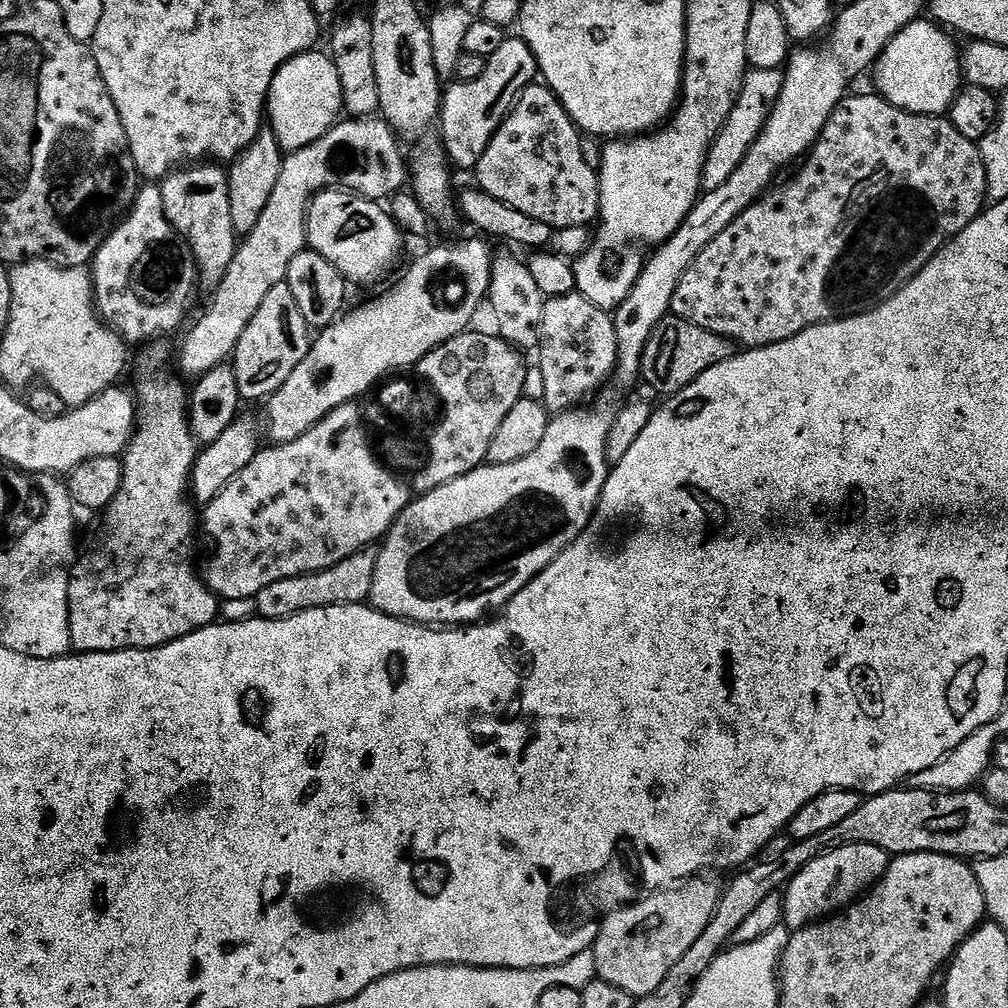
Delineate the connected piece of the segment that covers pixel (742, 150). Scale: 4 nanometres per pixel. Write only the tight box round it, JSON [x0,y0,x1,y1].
[700,68,784,192]

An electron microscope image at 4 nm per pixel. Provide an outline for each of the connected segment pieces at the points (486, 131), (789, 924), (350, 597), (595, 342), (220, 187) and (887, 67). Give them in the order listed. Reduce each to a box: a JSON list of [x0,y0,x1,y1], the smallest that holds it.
[[438,38,537,169],[783,844,889,930],[255,550,374,620],[538,291,616,413],[159,162,238,290],[875,18,962,115]]

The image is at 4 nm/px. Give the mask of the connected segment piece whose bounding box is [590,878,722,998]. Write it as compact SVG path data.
M693 878L653 891L645 900L624 910L613 910L600 921L596 943L590 949L594 954L596 976L633 998L654 994L666 974L670 974L674 962L678 962L682 954L694 946L702 930L706 930L706 922L710 922L718 906L721 885L704 879L708 878Z

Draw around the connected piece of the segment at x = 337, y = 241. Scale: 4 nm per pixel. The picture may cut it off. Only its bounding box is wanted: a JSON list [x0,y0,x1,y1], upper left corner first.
[307,192,402,285]

